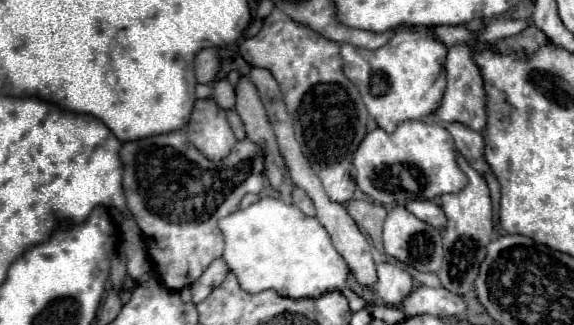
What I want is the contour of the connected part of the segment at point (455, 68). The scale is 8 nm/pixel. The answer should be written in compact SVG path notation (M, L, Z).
M466 44L452 46L446 58L446 92L442 98L442 106L436 110L436 122L464 122L472 130L482 132L486 128L486 92L482 90L482 72L474 62L474 48Z

